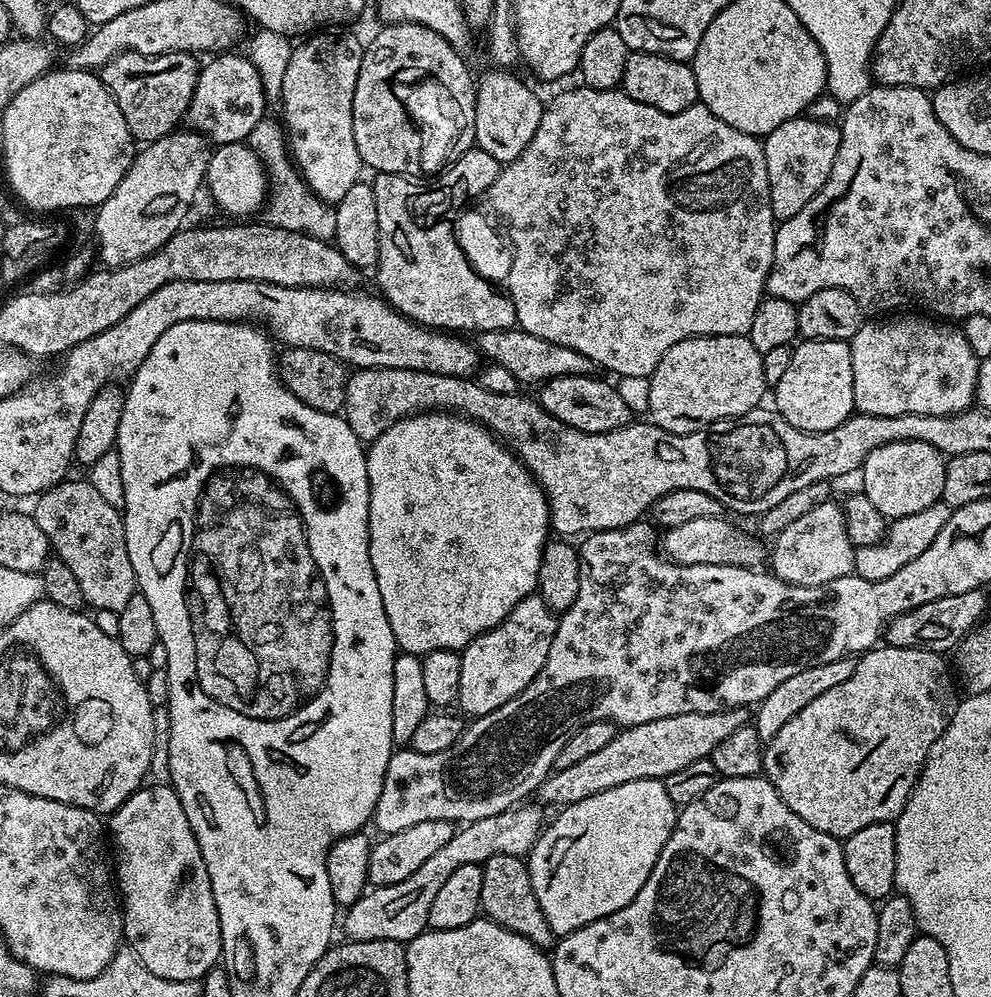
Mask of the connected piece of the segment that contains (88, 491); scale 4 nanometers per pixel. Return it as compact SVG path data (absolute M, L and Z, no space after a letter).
M72 479L40 493L33 503L32 515L46 534L53 553L73 571L85 603L94 610L120 612L138 590L126 550L123 513L109 504L88 480Z

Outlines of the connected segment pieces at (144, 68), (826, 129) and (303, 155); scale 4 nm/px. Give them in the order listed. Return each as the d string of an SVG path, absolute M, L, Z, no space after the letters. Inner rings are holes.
M123 52L99 69L99 78L110 90L114 102L118 102L133 141L151 142L181 127L180 119L187 117L200 77L201 65L196 60L195 55L186 52L167 52L161 56Z
M809 114L782 122L769 136L763 137L766 174L770 186L770 206L777 222L794 218L830 178L834 158L838 158L840 130L835 123L816 120Z
M320 30L301 39L290 54L286 75L282 77L282 94L278 101L284 107L282 124L286 129L291 156L308 188L320 202L334 206L342 202L350 186L361 183L362 165L358 146L354 146L354 86L358 86L358 70L362 66L365 45L348 30Z

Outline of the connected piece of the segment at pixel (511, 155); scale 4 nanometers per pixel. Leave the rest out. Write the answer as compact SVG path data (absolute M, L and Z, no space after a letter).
M492 70L484 77L476 80L476 113L474 114L474 130L476 131L475 147L480 152L490 154L501 166L514 162L526 146L530 146L530 138L538 130L538 122L542 122L546 104L536 97L532 88L527 88L510 70Z

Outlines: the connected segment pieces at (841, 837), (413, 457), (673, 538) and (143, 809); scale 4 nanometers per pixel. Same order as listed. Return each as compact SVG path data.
M887 646L870 648L856 660L854 674L850 674L846 682L832 687L831 690L826 690L826 694L814 698L810 706L802 706L802 710L798 710L798 714L794 714L794 718L790 718L790 722L786 722L786 726L782 726L782 730L778 730L778 734L774 734L774 738L767 741L764 750L763 775L772 783L774 790L778 790L782 802L786 802L786 806L790 806L790 810L794 810L794 814L798 814L802 822L810 822L814 830L822 830L822 834L830 834L835 840L841 842L847 840L850 834L858 834L858 830L863 830L865 826L874 826L874 822L895 822L902 814L916 785L916 779L924 769L924 763L930 754L930 746L934 746L942 730L946 730L958 703L958 695L956 696L958 688L954 683L953 673L950 668L950 673L948 673L944 660L945 657L941 653L927 652L917 648L889 648Z
M433 410L417 412L404 420L394 422L390 430L386 430L378 439L367 445L366 474L370 490L370 506L368 507L368 545L370 546L370 566L374 566L374 574L378 578L378 594L382 594L382 606L386 610L386 618L390 618L390 630L394 630L396 647L401 653L423 658L427 652L434 650L463 650L474 638L483 632L489 632L498 626L522 602L522 598L533 595L537 591L538 570L542 562L544 546L550 539L550 521L548 518L548 500L540 483L529 472L528 468L517 456L505 448L491 432L482 424L469 420L459 414Z
M723 515L695 518L682 526L667 529L662 536L662 552L674 564L698 566L699 564L725 564L739 568L759 569L766 560L766 544L759 535L751 536L740 528L735 528Z
M141 786L136 791L135 796L126 798L126 802L118 811L111 813L111 824L107 827L107 835L110 837L110 844L116 847L114 852L114 880L118 885L118 896L122 901L122 911L124 914L124 931L126 933L126 944L129 949L134 950L136 956L145 964L148 970L158 974L160 978L186 980L196 979L203 981L204 975L212 968L221 963L221 955L218 950L222 949L222 926L216 922L216 907L214 906L214 894L208 887L208 871L203 868L200 859L200 847L198 838L192 836L190 822L185 820L182 802L176 797L176 791L171 786L152 786L148 788Z

